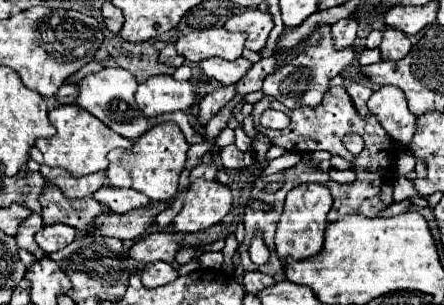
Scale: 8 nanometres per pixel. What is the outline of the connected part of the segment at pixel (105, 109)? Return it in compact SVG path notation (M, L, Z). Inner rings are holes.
M106 66L102 68L100 72L94 72L94 74L88 74L84 76L80 82L78 82L78 98L76 98L76 104L82 106L84 110L88 110L92 116L96 116L98 120L102 120L108 128L112 128L116 134L128 138L128 140L136 140L138 136L142 136L148 128L164 122L164 120L172 120L180 126L180 130L184 132L188 144L196 144L202 140L202 136L194 130L194 126L190 124L186 112L170 112L170 114L164 114L164 116L156 116L152 120L148 120L142 112L138 112L138 106L134 102L134 92L138 88L138 82L134 80L134 76L120 68L120 66Z

